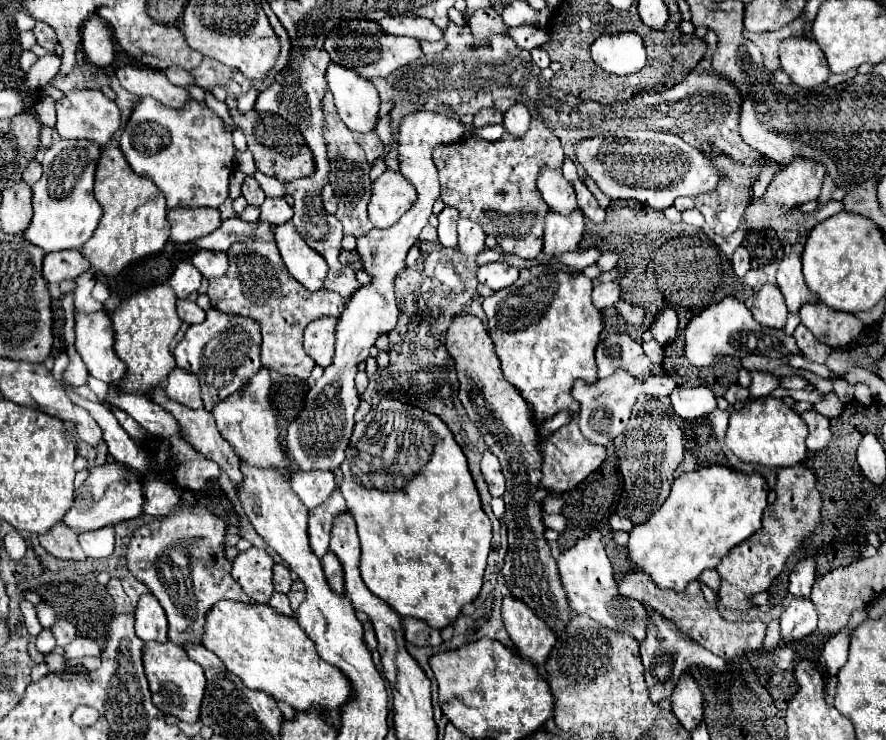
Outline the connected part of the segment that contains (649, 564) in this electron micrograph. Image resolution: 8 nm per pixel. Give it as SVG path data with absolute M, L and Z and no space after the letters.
M706 466L678 476L672 482L670 498L666 498L660 510L652 514L648 522L642 522L640 526L634 526L630 530L630 542L628 542L630 570L648 574L656 586L662 586L662 590L684 590L688 582L698 580L702 570L716 568L720 558L724 558L728 550L736 548L740 542L744 542L756 530L760 530L762 512L768 504L766 496L768 496L768 484L764 476L760 476L758 472L746 474L746 472L734 472L726 466Z

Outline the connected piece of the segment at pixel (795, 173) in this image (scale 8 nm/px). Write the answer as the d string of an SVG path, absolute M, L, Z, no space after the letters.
M796 158L792 164L782 166L782 170L772 178L770 186L766 188L764 196L760 200L754 200L746 212L744 212L744 222L746 222L746 232L758 232L768 228L770 220L780 218L782 214L786 214L792 206L802 204L802 202L810 202L814 198L820 196L820 186L824 180L824 166L812 160L804 160L804 158Z

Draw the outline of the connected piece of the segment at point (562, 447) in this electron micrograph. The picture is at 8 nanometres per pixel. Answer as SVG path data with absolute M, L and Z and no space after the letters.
M576 420L562 426L560 430L556 430L548 438L548 442L540 446L540 454L544 458L542 460L544 476L540 480L540 486L548 486L548 490L554 494L562 494L566 490L572 490L576 484L580 484L588 474L592 474L606 460L606 448L596 446L592 442L586 442L586 438L582 436L582 432L576 426Z

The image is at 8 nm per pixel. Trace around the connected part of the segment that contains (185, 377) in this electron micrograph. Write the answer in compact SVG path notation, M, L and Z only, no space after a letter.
M174 368L168 374L168 384L166 384L166 396L174 402L180 402L188 408L204 408L204 402L200 398L200 384L196 374L188 374L188 370Z

